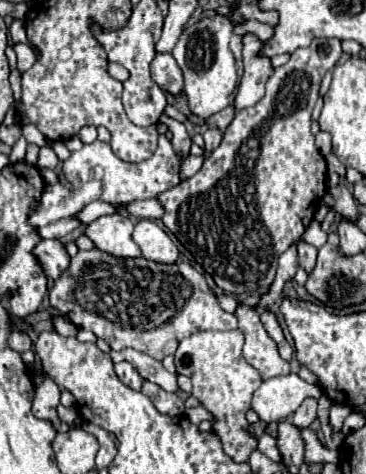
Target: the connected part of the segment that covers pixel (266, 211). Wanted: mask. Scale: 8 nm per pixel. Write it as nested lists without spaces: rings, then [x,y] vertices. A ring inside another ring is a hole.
[[[314,38],[308,48],[292,52],[290,60],[268,78],[266,96],[256,106],[244,108],[234,116],[224,132],[222,144],[204,160],[202,170],[156,198],[164,208],[164,226],[174,232],[226,294],[244,296],[250,288],[268,288],[278,268],[278,256],[302,236],[326,194],[326,160],[310,134],[310,114],[318,100],[324,74],[334,68],[342,56],[340,44],[342,40],[338,38]]]

